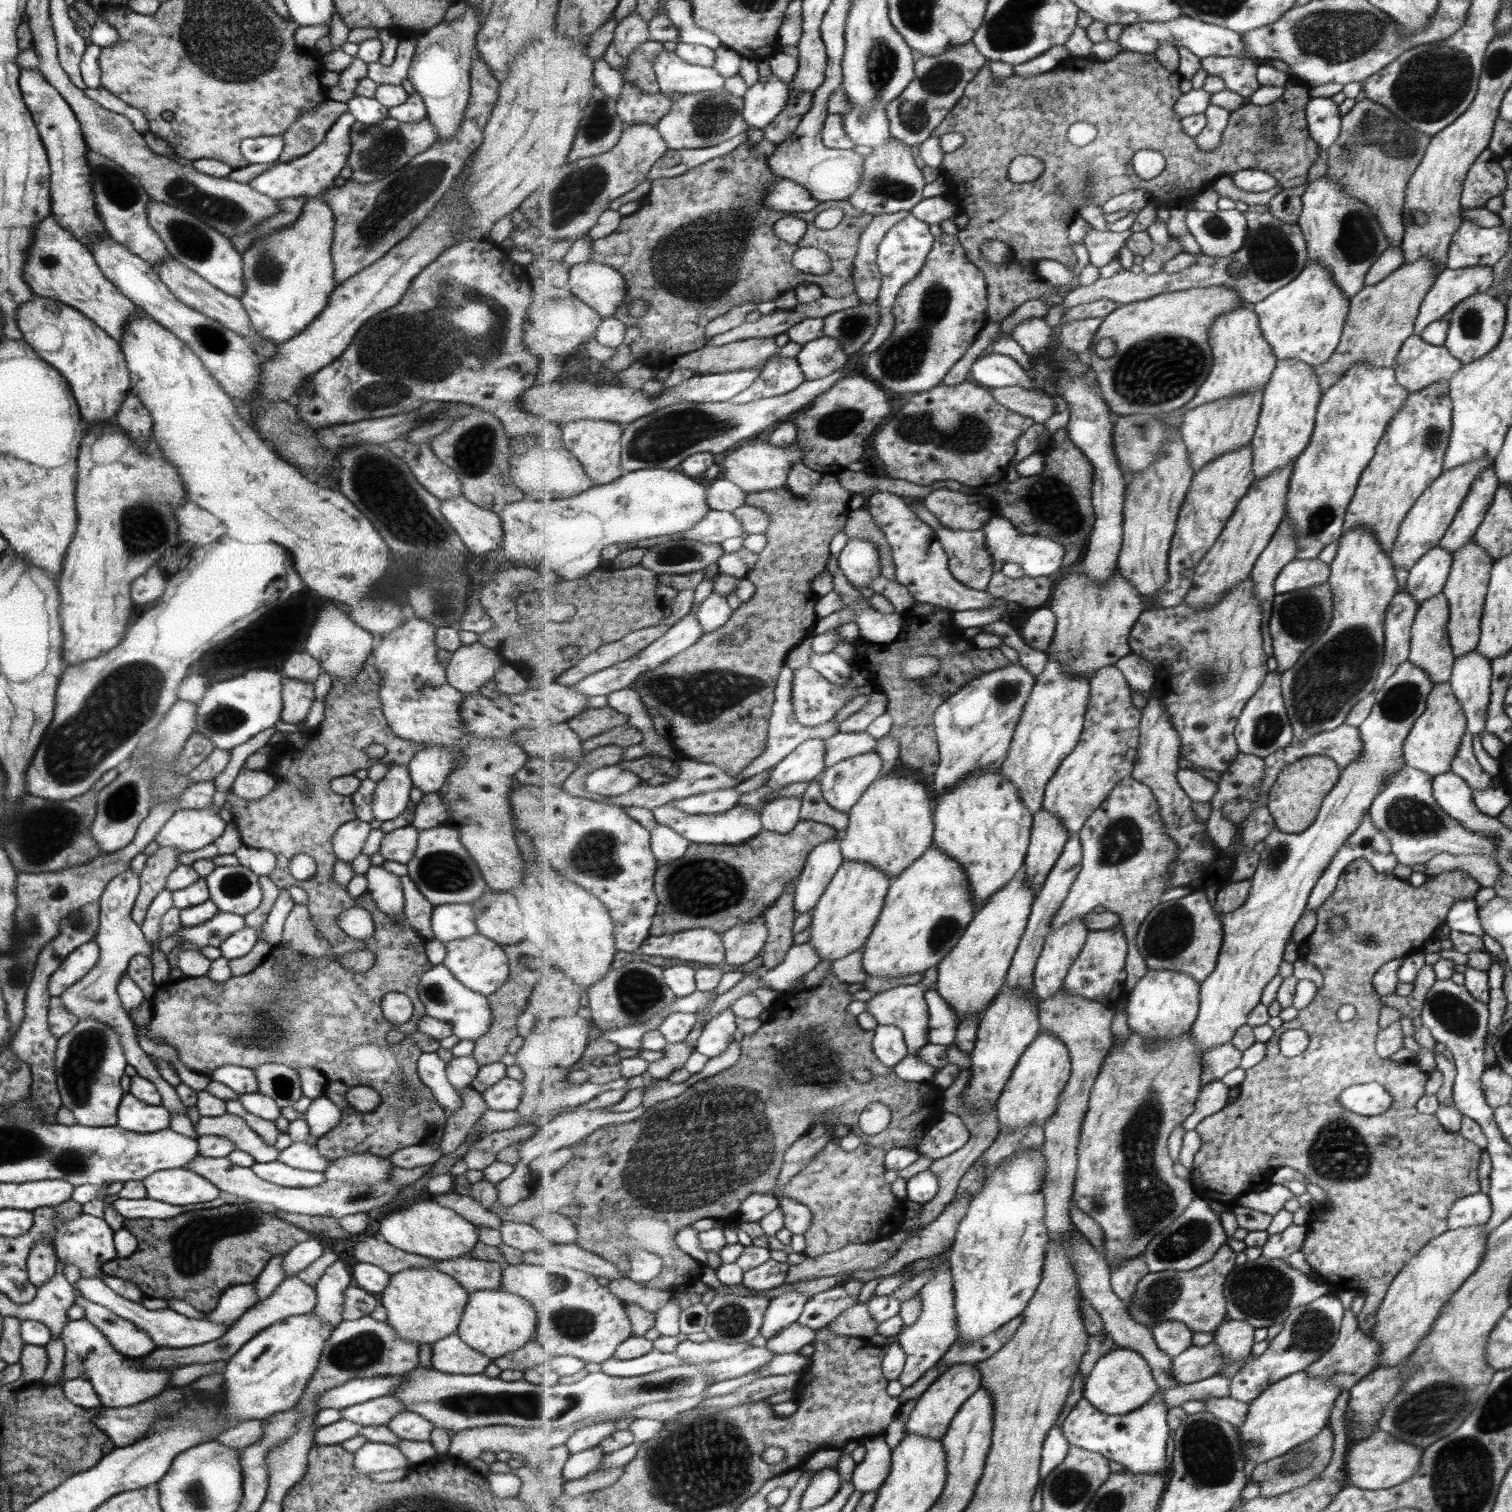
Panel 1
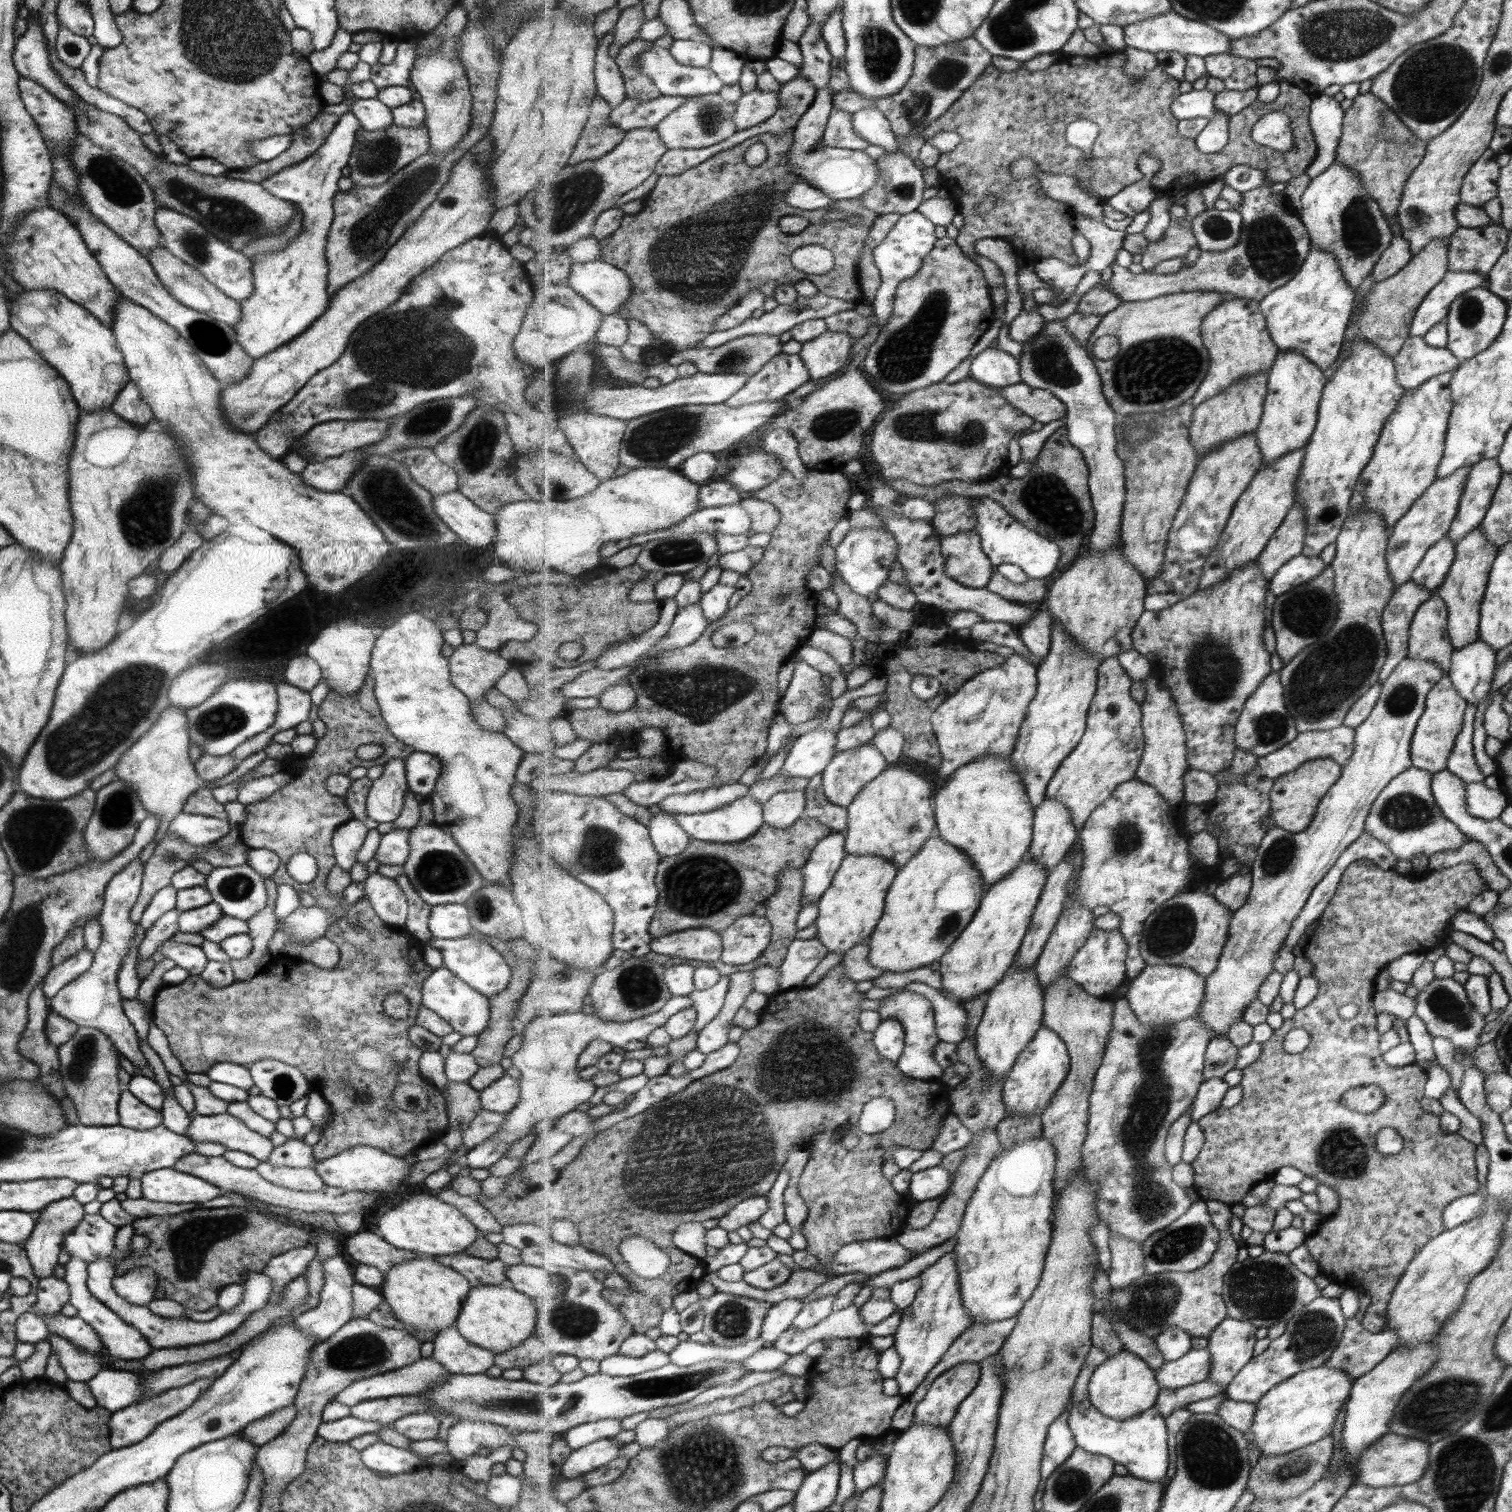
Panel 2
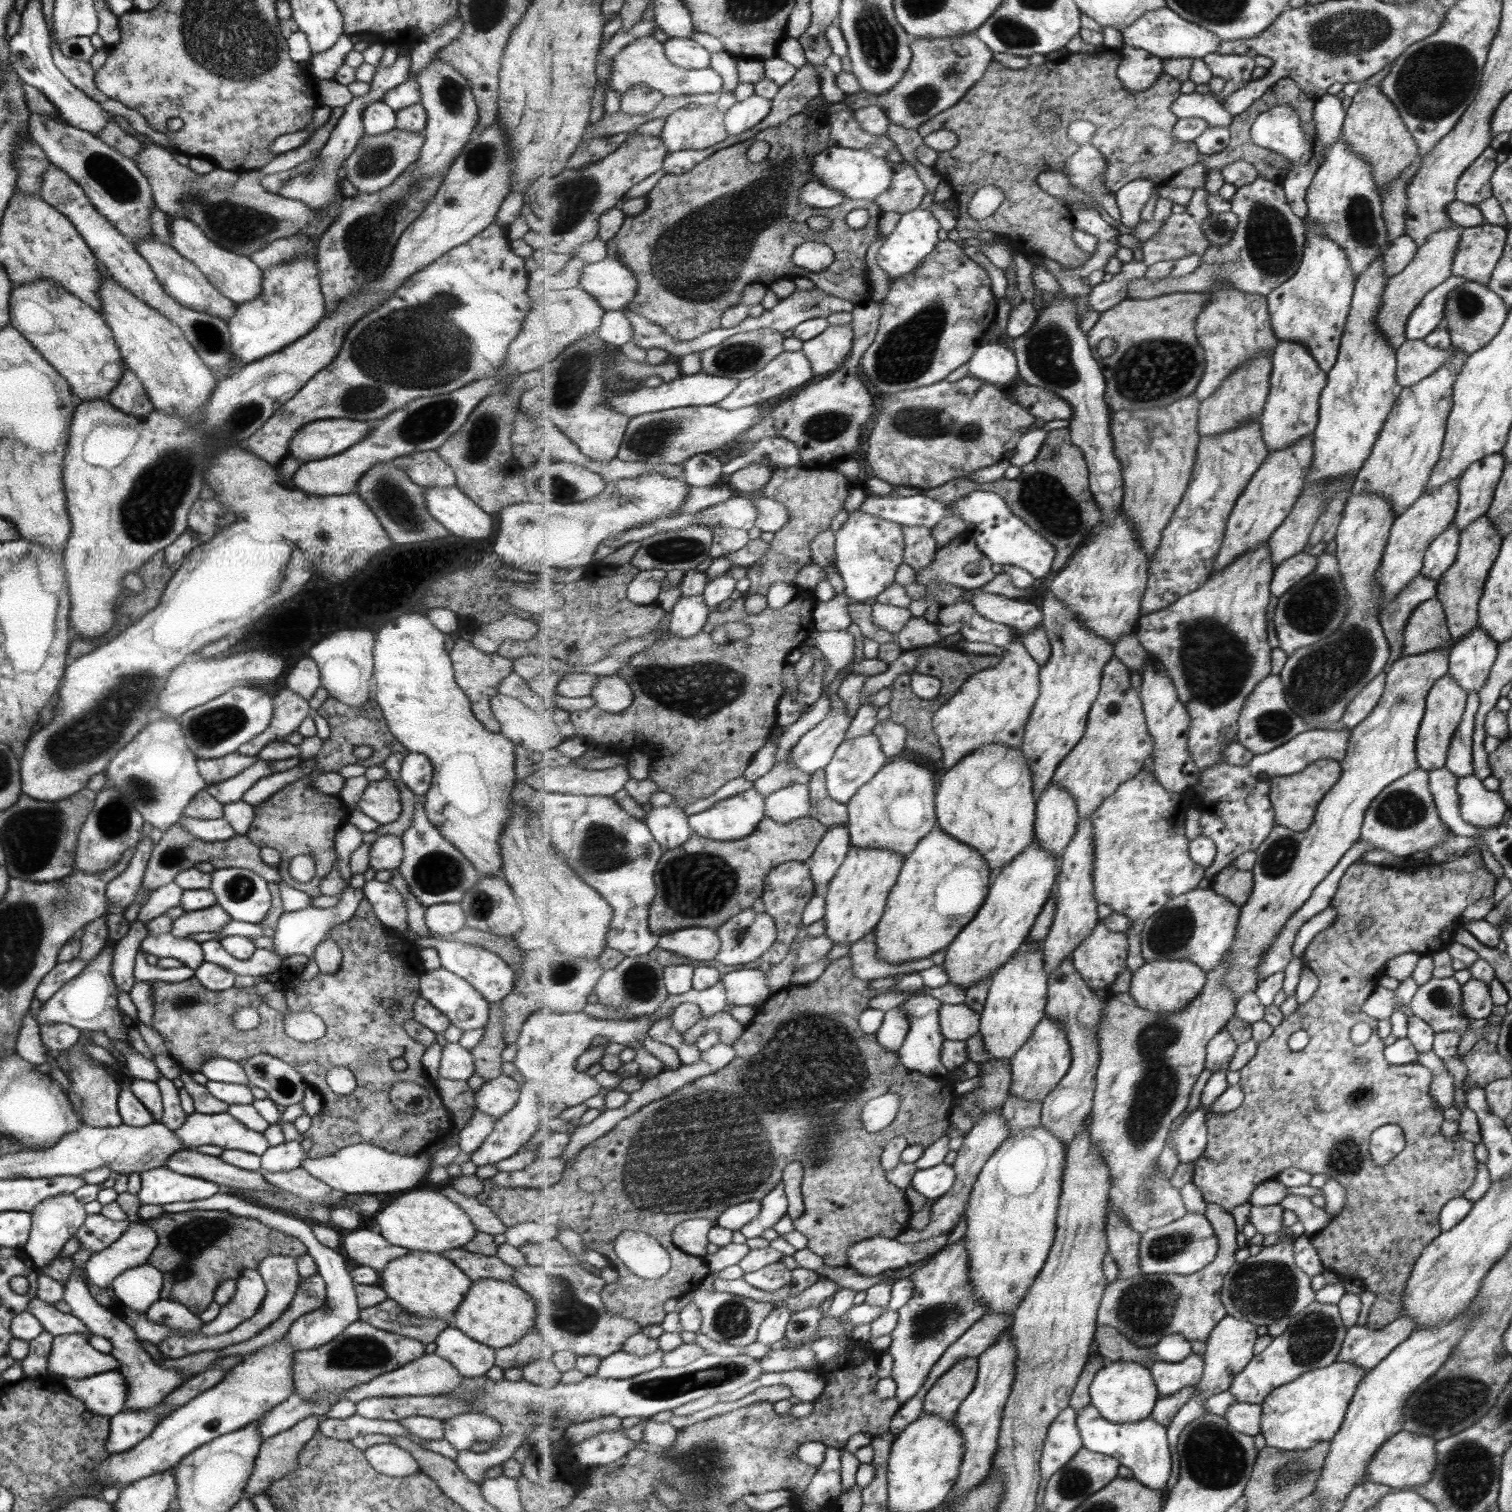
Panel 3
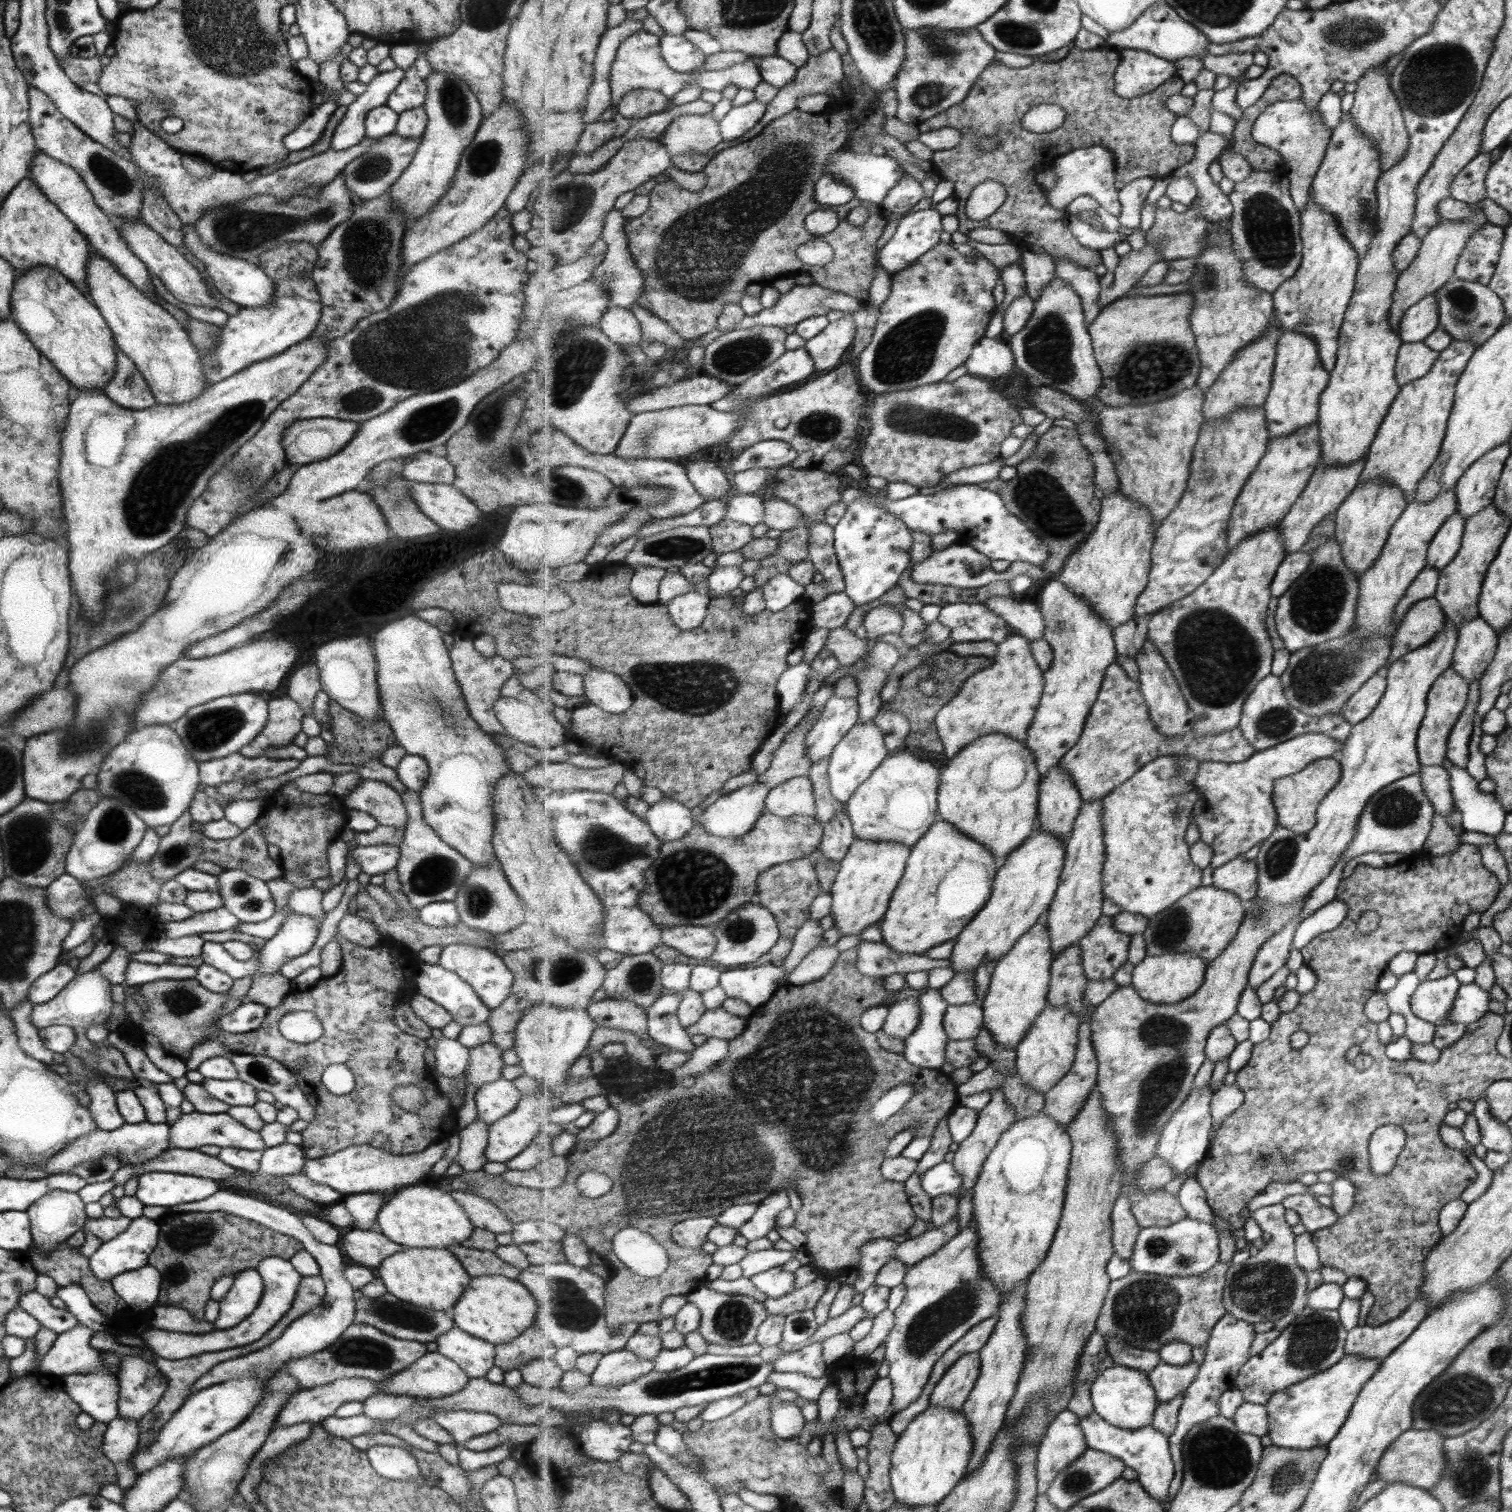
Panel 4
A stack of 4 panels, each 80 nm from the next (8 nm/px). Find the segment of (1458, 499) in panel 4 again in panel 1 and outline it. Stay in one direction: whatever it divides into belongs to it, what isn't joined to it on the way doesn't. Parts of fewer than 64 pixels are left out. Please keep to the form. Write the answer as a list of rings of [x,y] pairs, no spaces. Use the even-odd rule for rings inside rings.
[[[1492,465],[1482,470],[1471,483],[1465,498],[1456,510],[1453,520],[1445,529],[1438,545],[1447,552],[1461,548],[1473,536],[1483,520],[1485,511],[1492,503],[1498,482]]]

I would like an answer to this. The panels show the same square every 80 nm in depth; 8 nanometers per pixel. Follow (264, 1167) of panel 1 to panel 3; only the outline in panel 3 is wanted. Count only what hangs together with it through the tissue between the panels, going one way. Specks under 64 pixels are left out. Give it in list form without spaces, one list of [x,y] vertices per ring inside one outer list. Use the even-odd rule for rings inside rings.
[[[301,1167],[289,1172],[267,1172],[260,1168],[258,1172],[270,1186],[285,1190],[291,1196],[305,1201],[325,1198],[332,1190],[318,1178],[307,1174]]]

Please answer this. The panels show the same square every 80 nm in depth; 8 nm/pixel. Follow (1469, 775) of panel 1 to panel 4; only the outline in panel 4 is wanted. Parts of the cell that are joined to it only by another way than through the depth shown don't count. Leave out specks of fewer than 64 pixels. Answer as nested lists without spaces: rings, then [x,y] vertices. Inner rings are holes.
[[[1473,681],[1468,686],[1466,704],[1448,734],[1445,755],[1445,758],[1451,764],[1463,769],[1467,759],[1467,746],[1472,731],[1472,720],[1478,704],[1478,682]]]

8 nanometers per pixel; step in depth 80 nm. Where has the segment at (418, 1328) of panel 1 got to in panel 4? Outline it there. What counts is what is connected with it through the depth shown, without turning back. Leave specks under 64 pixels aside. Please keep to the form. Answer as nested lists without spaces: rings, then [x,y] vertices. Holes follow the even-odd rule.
[[[419,1248],[395,1252],[385,1258],[377,1268],[377,1276],[386,1288],[401,1302],[408,1302],[421,1308],[450,1312],[467,1288],[470,1277],[465,1273],[459,1261],[446,1248]]]

